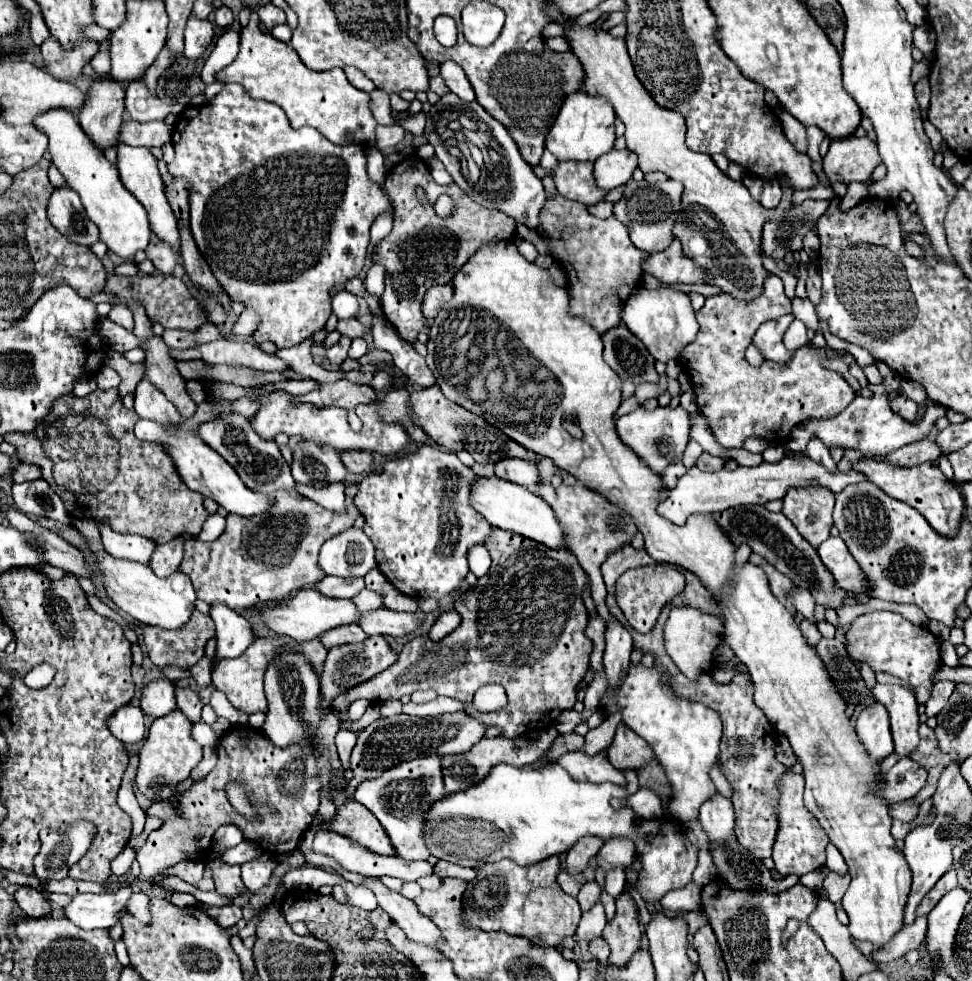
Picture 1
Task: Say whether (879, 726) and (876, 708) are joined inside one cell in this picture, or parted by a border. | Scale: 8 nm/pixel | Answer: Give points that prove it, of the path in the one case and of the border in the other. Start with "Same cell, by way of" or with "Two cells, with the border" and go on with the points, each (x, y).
Same cell, by way of (883, 717)

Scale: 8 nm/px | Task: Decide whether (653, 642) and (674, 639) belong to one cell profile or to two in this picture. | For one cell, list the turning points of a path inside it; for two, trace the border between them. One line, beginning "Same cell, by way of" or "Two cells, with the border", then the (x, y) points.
Two cells, with the border (685, 678), (665, 650), (663, 626), (668, 620), (669, 612), (674, 607), (690, 606), (701, 610)

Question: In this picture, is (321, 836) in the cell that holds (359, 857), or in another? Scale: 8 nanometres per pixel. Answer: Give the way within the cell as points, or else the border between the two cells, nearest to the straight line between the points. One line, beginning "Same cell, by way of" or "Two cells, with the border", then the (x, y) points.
Same cell, by way of (334, 849)

